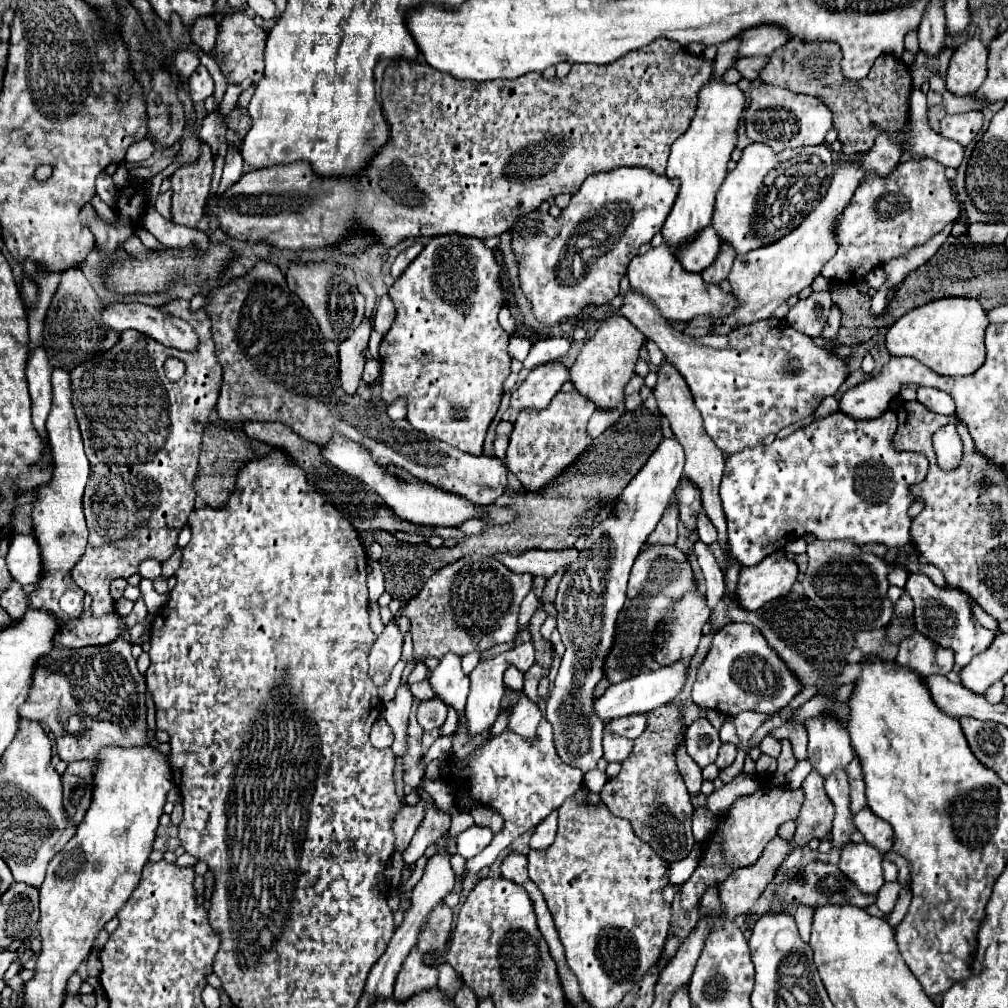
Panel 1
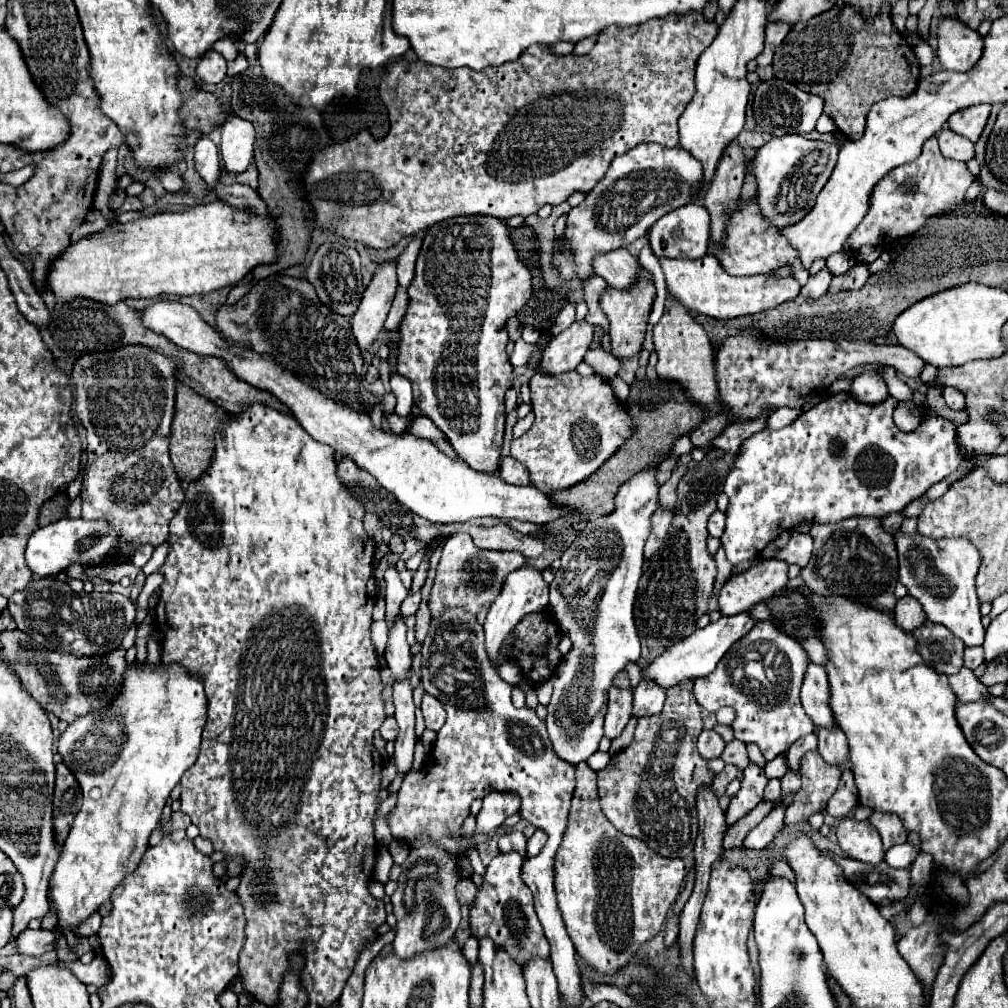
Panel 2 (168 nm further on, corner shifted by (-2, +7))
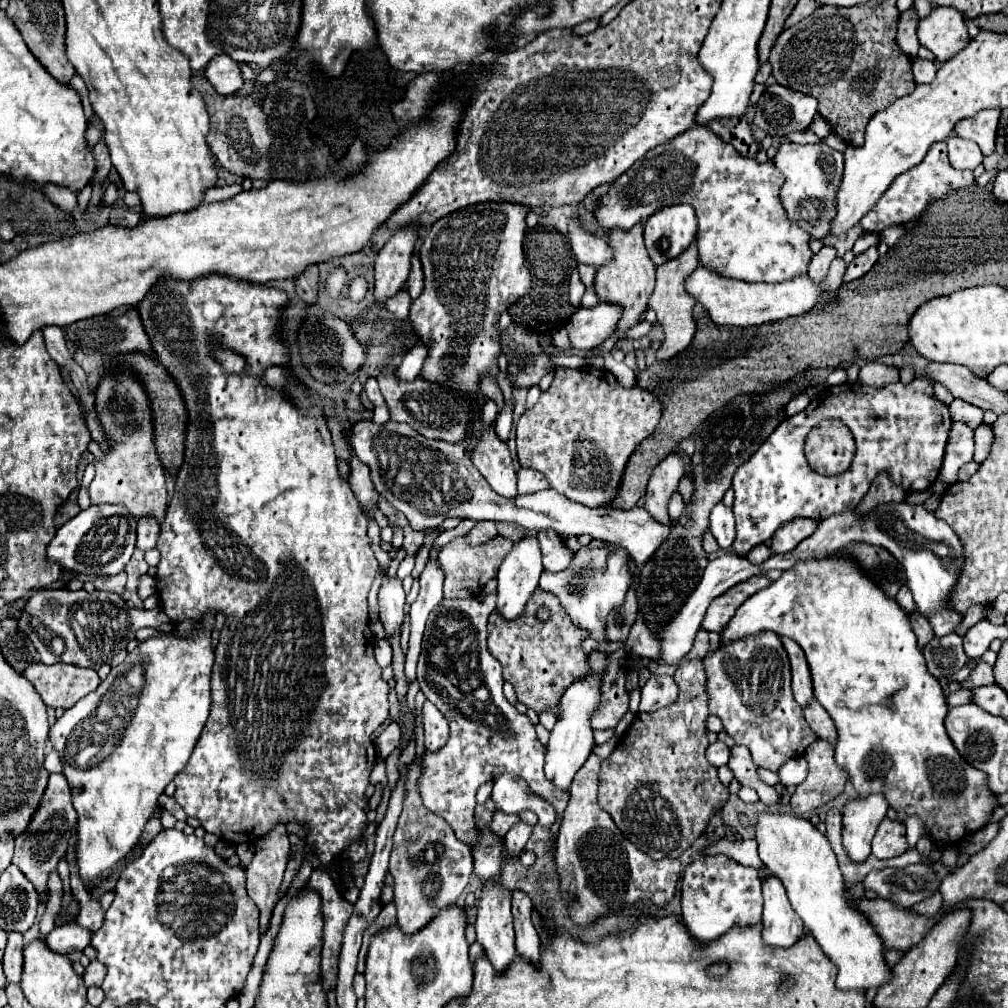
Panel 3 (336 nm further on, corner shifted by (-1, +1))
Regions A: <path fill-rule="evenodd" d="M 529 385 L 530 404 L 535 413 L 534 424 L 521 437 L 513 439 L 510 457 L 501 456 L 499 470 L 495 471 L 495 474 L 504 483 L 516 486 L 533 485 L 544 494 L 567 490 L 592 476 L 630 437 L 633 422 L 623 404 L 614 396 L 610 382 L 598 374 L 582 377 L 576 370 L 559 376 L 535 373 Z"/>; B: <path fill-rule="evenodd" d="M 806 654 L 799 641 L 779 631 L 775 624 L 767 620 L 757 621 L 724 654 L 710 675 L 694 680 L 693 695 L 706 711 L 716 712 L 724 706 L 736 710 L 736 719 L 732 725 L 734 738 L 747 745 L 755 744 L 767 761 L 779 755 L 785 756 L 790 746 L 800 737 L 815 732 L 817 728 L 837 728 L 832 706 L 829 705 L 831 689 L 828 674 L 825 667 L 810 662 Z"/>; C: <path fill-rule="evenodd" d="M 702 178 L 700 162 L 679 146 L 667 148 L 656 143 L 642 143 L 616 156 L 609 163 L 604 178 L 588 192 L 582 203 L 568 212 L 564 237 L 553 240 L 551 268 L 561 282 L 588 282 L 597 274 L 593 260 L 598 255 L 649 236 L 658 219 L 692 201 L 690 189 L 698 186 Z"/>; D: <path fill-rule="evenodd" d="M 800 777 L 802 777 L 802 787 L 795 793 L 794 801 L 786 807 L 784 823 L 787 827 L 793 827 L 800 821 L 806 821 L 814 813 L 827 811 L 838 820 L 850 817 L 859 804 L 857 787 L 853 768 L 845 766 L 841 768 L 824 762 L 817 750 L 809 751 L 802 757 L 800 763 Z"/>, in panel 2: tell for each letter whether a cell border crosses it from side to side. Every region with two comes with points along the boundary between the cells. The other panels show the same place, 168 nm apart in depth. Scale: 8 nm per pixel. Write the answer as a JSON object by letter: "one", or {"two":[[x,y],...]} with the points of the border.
{"A":{"two":[[510,456],[513,456],[527,470],[529,484]]},"B":{"two":[[809,661],[804,670],[803,681],[800,684],[799,698],[800,705],[815,729]]},"C":"one","D":{"two":[[843,768],[837,786],[826,803],[825,810]]}}

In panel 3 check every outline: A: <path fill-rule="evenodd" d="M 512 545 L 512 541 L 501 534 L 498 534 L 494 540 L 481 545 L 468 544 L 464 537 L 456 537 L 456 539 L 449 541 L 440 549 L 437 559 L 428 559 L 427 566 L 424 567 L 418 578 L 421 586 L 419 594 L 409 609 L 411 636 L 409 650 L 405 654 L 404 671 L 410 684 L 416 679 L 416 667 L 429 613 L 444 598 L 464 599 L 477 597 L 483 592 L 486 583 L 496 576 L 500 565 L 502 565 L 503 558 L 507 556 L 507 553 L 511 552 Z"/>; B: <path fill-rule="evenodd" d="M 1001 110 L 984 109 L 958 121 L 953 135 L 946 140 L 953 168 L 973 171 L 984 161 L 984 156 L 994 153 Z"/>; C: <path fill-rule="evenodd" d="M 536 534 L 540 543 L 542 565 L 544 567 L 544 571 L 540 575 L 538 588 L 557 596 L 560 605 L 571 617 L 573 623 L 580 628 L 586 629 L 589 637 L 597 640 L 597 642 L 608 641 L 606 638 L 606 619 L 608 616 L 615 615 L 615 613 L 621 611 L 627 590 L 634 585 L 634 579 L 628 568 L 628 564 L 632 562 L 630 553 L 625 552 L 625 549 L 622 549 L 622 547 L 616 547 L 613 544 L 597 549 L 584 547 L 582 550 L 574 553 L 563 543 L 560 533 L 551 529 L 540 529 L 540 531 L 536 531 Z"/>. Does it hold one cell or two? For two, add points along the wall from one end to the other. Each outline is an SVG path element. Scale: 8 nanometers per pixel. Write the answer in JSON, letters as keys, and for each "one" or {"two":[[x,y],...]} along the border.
{"A":{"two":[[438,558],[439,567],[443,572],[444,597]]},"B":{"two":[[953,135],[973,141],[984,155]]},"C":{"two":[[576,553],[562,570],[556,572],[544,570]]}}

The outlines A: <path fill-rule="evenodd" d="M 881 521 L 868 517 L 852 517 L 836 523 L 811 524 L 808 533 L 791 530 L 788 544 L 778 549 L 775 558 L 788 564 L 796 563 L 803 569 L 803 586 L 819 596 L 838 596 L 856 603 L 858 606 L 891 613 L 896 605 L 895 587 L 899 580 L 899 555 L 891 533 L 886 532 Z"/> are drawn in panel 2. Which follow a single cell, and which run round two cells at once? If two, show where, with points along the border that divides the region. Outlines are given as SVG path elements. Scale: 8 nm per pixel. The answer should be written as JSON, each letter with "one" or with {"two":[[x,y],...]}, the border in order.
{"A":{"two":[[808,532],[812,540],[812,551],[803,568]]}}

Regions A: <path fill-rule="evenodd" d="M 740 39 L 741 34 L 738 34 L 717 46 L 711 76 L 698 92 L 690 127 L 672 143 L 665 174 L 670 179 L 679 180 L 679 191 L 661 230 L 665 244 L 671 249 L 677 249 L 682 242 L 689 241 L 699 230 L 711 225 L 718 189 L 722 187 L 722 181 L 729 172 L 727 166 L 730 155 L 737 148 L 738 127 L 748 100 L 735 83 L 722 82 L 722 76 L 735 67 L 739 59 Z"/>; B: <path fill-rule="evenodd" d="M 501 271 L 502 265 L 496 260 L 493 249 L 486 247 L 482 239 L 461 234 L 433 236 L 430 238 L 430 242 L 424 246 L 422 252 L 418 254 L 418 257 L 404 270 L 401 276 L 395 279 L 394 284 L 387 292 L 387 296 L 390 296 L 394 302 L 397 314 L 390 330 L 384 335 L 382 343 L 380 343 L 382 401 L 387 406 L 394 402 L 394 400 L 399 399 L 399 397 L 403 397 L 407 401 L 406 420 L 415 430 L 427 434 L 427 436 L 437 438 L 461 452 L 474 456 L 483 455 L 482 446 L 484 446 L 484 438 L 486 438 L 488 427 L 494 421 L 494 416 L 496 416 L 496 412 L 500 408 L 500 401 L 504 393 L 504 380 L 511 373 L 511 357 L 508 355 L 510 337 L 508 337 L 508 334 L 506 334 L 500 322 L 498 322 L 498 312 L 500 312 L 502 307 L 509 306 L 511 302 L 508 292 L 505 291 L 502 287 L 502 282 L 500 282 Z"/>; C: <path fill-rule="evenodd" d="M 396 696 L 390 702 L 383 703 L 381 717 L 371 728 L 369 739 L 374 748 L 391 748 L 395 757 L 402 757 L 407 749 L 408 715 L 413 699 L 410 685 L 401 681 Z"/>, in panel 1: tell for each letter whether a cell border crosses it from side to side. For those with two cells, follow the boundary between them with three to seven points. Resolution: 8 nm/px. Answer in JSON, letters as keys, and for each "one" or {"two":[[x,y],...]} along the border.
{"A":"one","B":"one","C":{"two":[[382,716],[393,733],[393,741],[389,747]]}}

